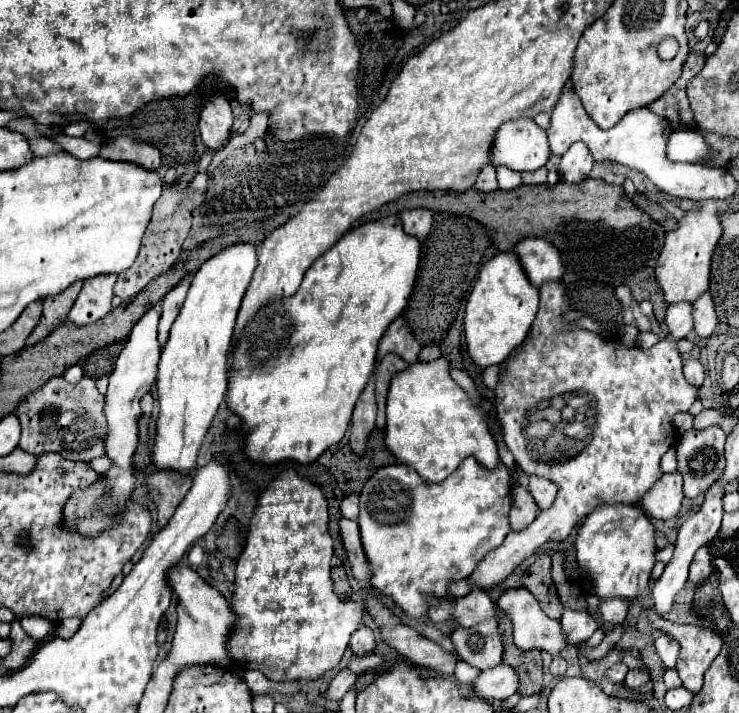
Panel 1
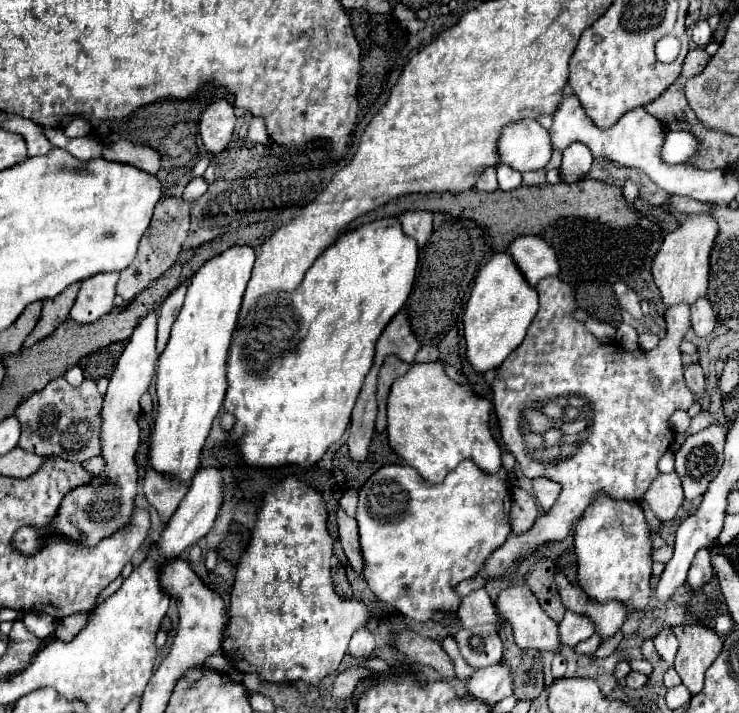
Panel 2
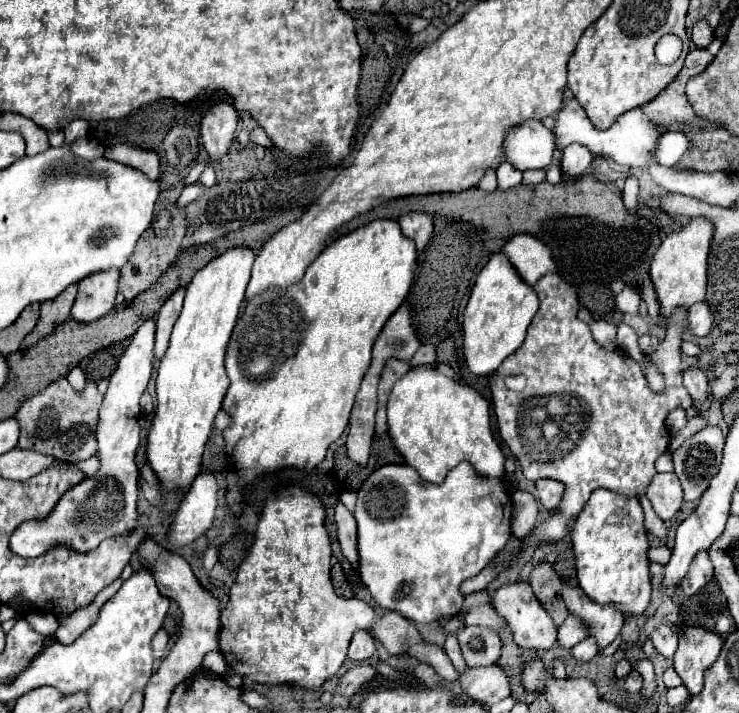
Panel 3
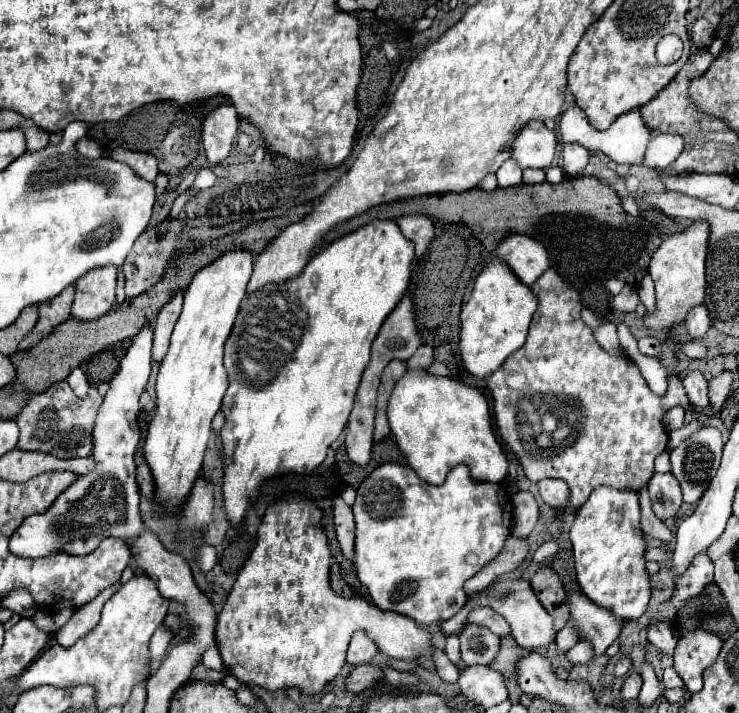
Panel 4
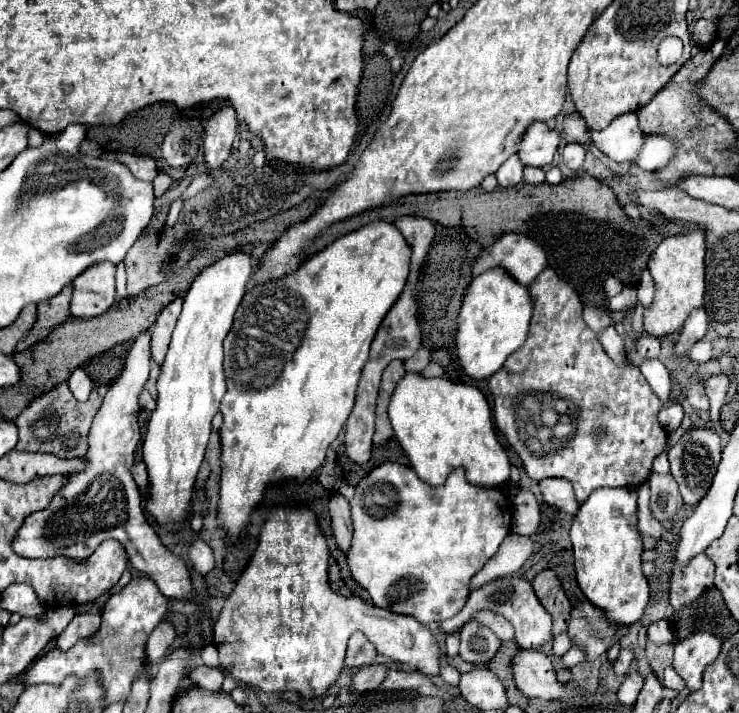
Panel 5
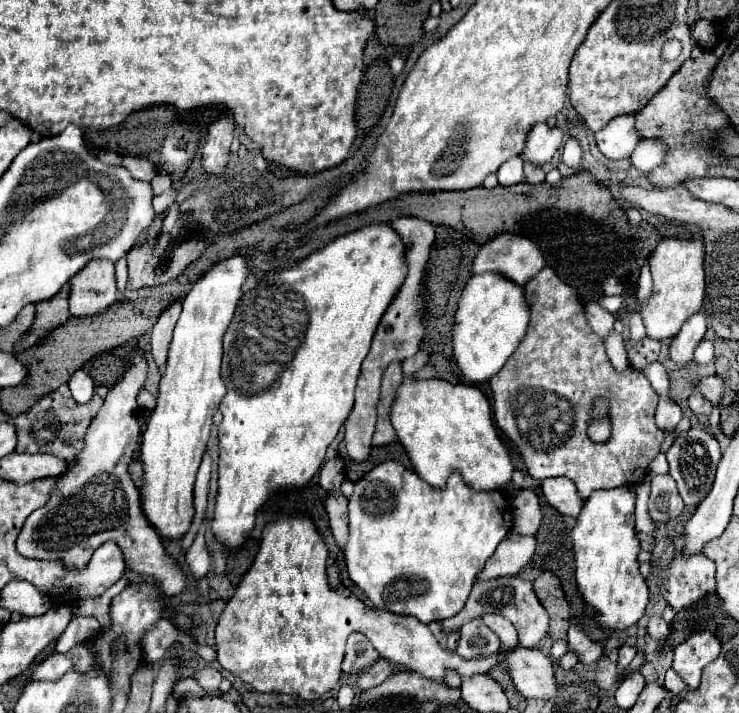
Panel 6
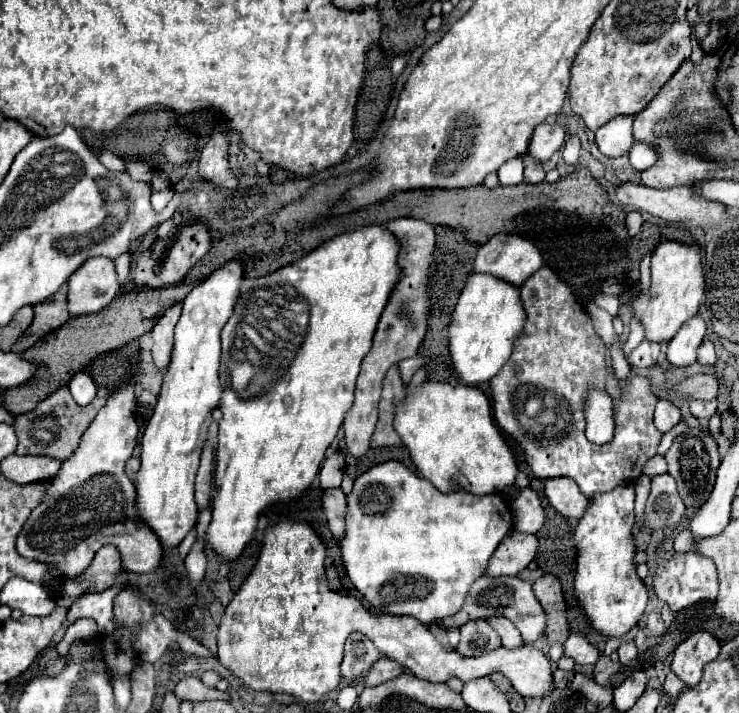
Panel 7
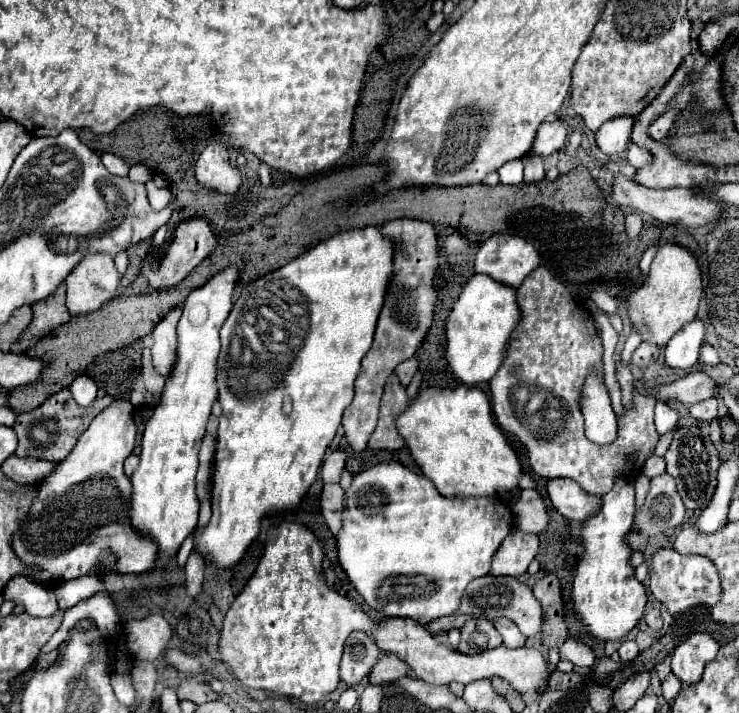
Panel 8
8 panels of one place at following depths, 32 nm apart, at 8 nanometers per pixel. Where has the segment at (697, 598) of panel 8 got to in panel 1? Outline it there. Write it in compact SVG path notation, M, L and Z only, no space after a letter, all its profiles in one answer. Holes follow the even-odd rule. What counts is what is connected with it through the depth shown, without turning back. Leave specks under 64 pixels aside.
M700 548L694 554L694 560L690 564L690 582L700 586L704 580L708 580L708 576L712 574L712 556L708 552L708 548Z

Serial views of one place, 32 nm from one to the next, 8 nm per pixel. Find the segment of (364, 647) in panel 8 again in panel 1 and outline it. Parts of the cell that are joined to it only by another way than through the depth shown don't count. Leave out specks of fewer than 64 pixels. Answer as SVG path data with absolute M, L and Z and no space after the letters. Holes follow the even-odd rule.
M360 626L350 640L350 650L354 652L354 656L366 656L376 648L376 634L372 628L368 626Z

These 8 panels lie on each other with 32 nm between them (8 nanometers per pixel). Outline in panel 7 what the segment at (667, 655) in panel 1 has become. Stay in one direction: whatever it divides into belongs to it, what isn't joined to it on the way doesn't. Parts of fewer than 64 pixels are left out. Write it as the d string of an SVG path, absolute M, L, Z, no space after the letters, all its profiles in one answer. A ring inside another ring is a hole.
M650 612L648 618L646 618L646 628L656 634L656 636L662 636L664 634L664 622L660 618L660 612Z

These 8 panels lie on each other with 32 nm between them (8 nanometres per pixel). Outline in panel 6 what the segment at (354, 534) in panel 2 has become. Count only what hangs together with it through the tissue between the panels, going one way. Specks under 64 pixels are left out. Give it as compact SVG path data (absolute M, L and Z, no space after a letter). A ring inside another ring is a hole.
M340 490L330 492L324 500L324 508L328 514L330 530L336 538L336 544L340 548L344 548L344 544L348 540L348 500L346 500L346 496Z

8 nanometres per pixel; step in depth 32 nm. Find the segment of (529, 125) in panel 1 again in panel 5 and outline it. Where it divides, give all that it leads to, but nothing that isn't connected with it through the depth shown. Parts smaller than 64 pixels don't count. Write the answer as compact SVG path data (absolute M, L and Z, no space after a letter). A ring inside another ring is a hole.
M534 122L526 130L526 134L520 142L518 156L524 166L542 168L552 162L560 144L562 144L562 136L558 130L550 130L544 122Z

